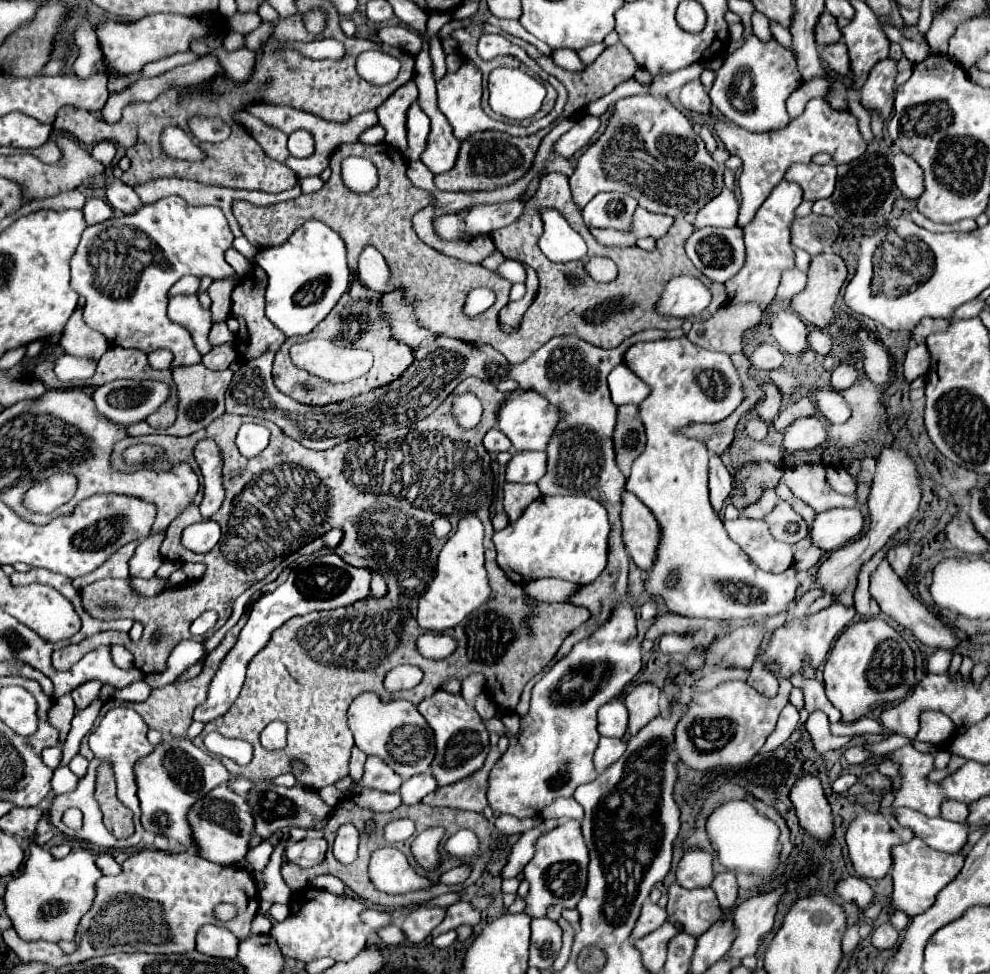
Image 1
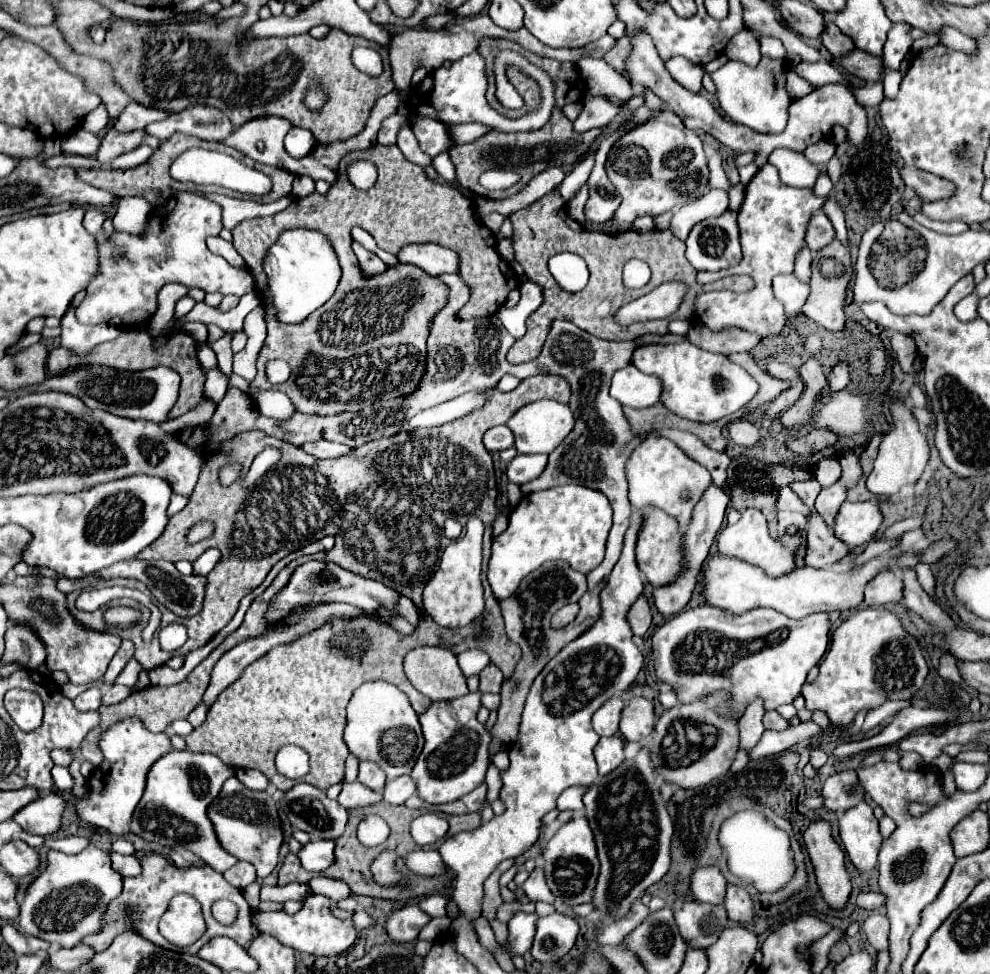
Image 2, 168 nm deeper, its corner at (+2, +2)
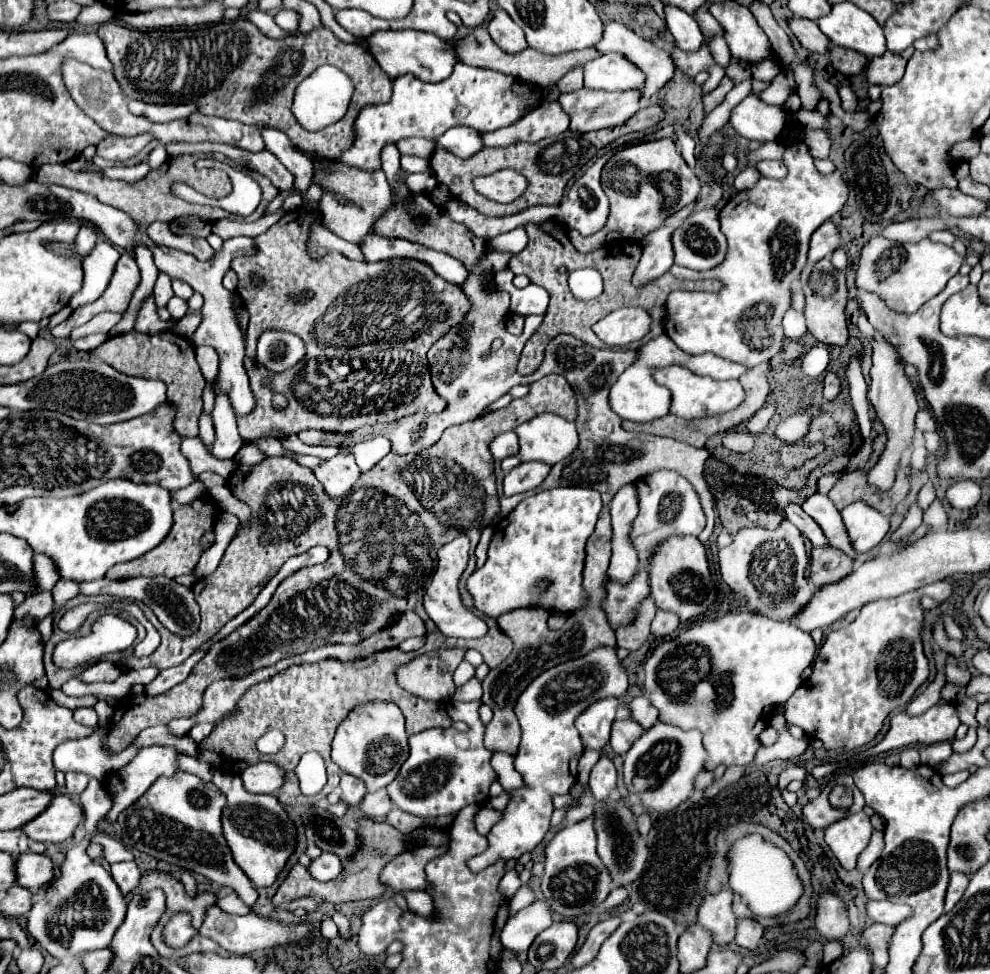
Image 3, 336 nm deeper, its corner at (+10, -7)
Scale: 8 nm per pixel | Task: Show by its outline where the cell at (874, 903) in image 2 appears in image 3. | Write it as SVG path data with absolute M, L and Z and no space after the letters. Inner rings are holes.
M880 900L880 902L868 902L866 906L868 918L872 922L882 922L882 924L898 924L904 918L910 916L910 908L902 906L902 904L894 904L888 900Z

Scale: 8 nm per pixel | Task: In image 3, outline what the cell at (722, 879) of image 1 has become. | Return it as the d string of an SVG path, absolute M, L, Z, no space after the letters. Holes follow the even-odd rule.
M740 918L738 924L736 924L736 938L734 938L734 942L738 946L754 950L758 946L762 934L764 934L764 928L754 918Z

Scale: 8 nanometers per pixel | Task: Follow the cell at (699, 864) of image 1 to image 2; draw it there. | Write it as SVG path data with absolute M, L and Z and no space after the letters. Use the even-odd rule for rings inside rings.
M696 867L692 873L692 895L710 905L724 905L726 879L718 867Z

